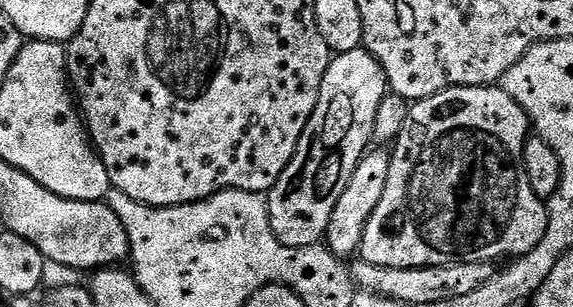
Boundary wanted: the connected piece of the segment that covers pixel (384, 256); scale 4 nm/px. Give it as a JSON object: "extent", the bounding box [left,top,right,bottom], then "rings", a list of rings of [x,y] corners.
{"extent":[359,85,548,268],"rings":[[[499,85],[455,86],[411,103],[406,116],[406,124],[402,124],[402,132],[394,139],[394,145],[391,147],[390,180],[386,180],[386,192],[382,192],[382,201],[379,202],[378,208],[374,208],[374,216],[370,216],[366,224],[359,257],[363,261],[382,268],[422,268],[423,266],[474,264],[475,262],[496,264],[499,263],[499,258],[506,258],[505,260],[523,258],[531,250],[538,248],[538,244],[546,236],[548,208],[545,199],[534,196],[534,188],[530,188],[530,180],[526,177],[524,145],[528,143],[529,137],[530,120],[526,112],[506,91],[500,89]]]}

